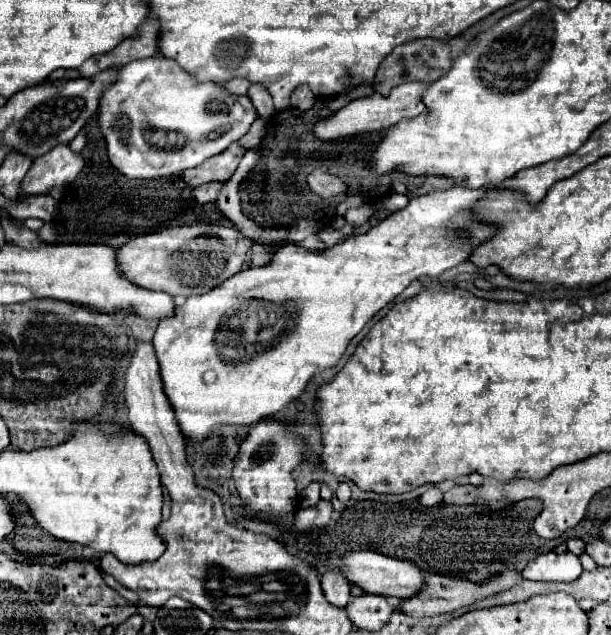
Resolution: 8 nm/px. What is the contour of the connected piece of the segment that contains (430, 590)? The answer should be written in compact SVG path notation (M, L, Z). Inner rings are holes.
M506 568L504 572L500 572L498 576L492 576L488 578L486 582L470 582L470 580L464 580L464 578L458 578L458 576L446 576L446 574L430 574L426 576L426 586L424 590L406 600L400 608L410 614L410 616L416 616L416 618L422 618L422 616L436 616L436 614L444 614L444 612L454 612L454 610L460 610L464 606L470 606L482 598L488 598L488 596L494 596L498 592L504 592L504 590L510 590L514 588L516 584L520 584L522 580L522 572L516 570L516 568Z

